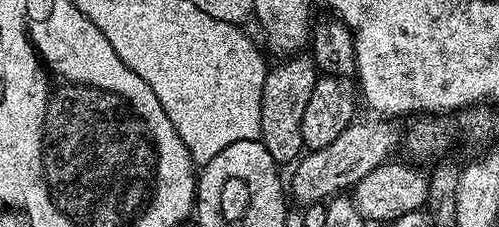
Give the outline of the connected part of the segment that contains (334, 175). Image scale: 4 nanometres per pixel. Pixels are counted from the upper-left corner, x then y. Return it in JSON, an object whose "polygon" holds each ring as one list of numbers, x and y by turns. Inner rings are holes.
{"polygon":[[387,120,379,122,360,122,351,123,346,130,341,132,333,144,308,151,302,155,294,165,291,176,291,186,289,185,290,195,301,204,308,206,318,204,330,199,336,194,342,193,352,188,362,178,366,177,371,170,375,170,379,165,386,163,394,150,396,144,401,140,400,131,391,125]]}

